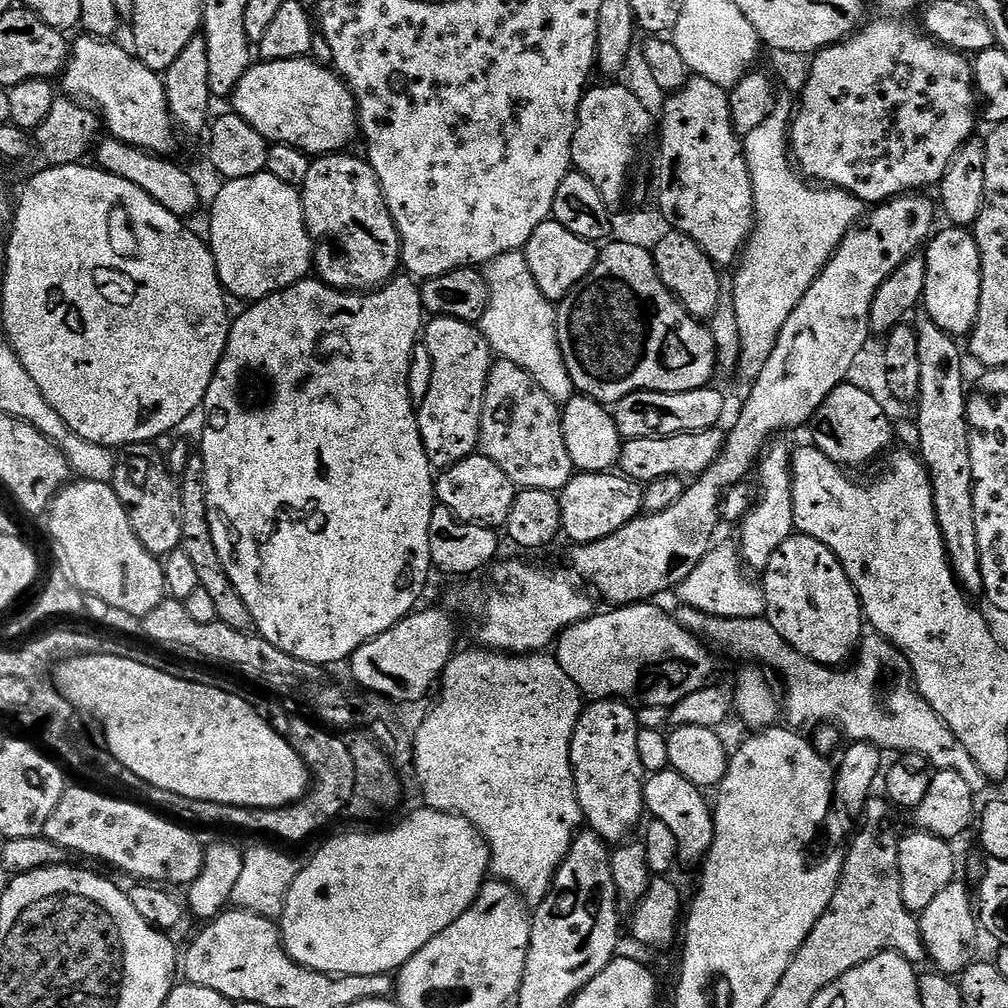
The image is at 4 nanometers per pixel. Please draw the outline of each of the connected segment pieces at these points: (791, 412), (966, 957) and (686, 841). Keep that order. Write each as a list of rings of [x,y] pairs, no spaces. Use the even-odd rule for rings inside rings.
[[[905,194],[897,196],[895,200],[885,200],[883,204],[875,205],[869,211],[872,212],[869,216],[867,213],[855,228],[848,231],[838,250],[828,259],[828,265],[818,274],[810,290],[806,290],[802,302],[798,302],[790,318],[786,318],[786,326],[782,326],[774,350],[770,358],[766,358],[766,366],[762,366],[758,378],[751,381],[749,388],[752,389],[748,392],[748,401],[743,401],[737,424],[727,429],[724,449],[720,456],[699,478],[693,479],[685,487],[681,498],[669,509],[654,514],[641,514],[626,526],[622,526],[622,530],[598,542],[575,549],[576,553],[572,556],[572,564],[577,572],[575,575],[581,581],[589,580],[609,600],[609,605],[623,606],[648,602],[656,598],[652,596],[660,596],[671,588],[672,591],[679,589],[680,583],[688,577],[690,570],[694,570],[694,566],[702,562],[708,549],[713,547],[712,535],[715,534],[716,527],[722,524],[721,500],[724,499],[727,489],[749,479],[775,432],[784,432],[787,428],[800,428],[803,424],[805,427],[818,410],[818,406],[822,406],[822,402],[826,402],[830,393],[851,377],[848,375],[851,374],[868,336],[870,337],[868,315],[882,282],[886,282],[886,278],[890,278],[894,270],[913,259],[933,235],[932,223],[936,220],[936,212],[938,216],[938,208],[933,201],[932,205],[924,196],[927,195]]]
[[[961,882],[946,886],[934,897],[934,902],[919,913],[920,933],[924,943],[924,951],[929,961],[933,960],[935,971],[950,977],[964,971],[973,963],[972,951],[976,948],[976,932],[978,933],[978,912],[974,907],[974,896]]]
[[[665,770],[662,772],[653,772],[644,781],[644,802],[647,811],[653,817],[666,826],[670,826],[670,834],[678,842],[678,857],[688,864],[703,861],[708,851],[712,848],[714,834],[716,833],[716,822],[713,809],[704,801],[705,793],[694,787],[682,774]]]

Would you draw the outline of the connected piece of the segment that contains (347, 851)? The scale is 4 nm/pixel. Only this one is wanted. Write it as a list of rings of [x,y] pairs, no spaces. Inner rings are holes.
[[[423,807],[420,812],[412,815],[405,815],[397,828],[388,828],[385,832],[348,832],[345,836],[336,836],[333,840],[328,840],[316,852],[316,857],[308,865],[301,867],[294,878],[294,886],[290,886],[290,894],[286,898],[284,913],[280,915],[278,927],[280,939],[284,941],[284,951],[288,957],[301,964],[303,968],[309,968],[311,972],[324,972],[327,976],[345,976],[346,974],[389,974],[395,973],[426,942],[430,942],[446,926],[458,922],[466,910],[478,898],[478,894],[483,890],[486,881],[490,876],[490,865],[492,862],[492,849],[484,841],[483,834],[473,826],[464,816],[458,816],[455,812],[439,812],[437,808]]]

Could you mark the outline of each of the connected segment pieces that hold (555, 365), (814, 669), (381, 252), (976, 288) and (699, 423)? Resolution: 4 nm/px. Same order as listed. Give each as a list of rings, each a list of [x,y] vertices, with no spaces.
[[[523,251],[502,254],[483,265],[482,271],[490,290],[490,302],[478,322],[480,333],[499,359],[522,366],[552,400],[561,406],[567,404],[577,395],[577,390],[566,370],[562,346],[558,342],[557,305],[538,290],[538,282],[534,282],[534,274],[530,274]]]
[[[682,603],[671,609],[672,619],[678,622],[691,636],[697,636],[701,644],[713,653],[728,656],[737,656],[740,662],[751,662],[765,669],[773,668],[780,675],[784,683],[784,696],[782,692],[782,716],[793,729],[804,730],[807,724],[811,726],[835,726],[849,741],[861,744],[873,744],[885,753],[911,754],[920,756],[928,761],[933,769],[942,772],[953,772],[960,775],[970,786],[973,794],[980,794],[984,787],[990,784],[987,776],[978,770],[978,762],[966,754],[966,746],[958,742],[955,734],[948,729],[946,722],[932,709],[930,702],[922,698],[922,694],[916,691],[916,685],[912,679],[912,672],[908,669],[908,663],[904,661],[903,654],[889,640],[882,636],[868,634],[861,639],[858,651],[854,659],[847,666],[829,666],[819,664],[794,650],[778,630],[767,618],[755,616],[754,618],[722,618],[721,616],[707,616],[704,612],[696,612],[690,606]]]
[[[329,154],[313,159],[310,174],[306,174],[302,189],[304,221],[314,245],[315,275],[331,288],[338,288],[341,292],[370,292],[384,287],[401,271],[400,235],[386,206],[378,174],[374,174],[367,159],[360,157],[359,160],[356,156],[348,155]]]
[[[944,226],[927,241],[922,259],[926,262],[923,311],[948,336],[964,338],[972,331],[980,305],[980,251],[968,228]]]
[[[716,386],[685,392],[635,392],[626,394],[614,405],[616,428],[624,440],[651,436],[677,436],[683,432],[701,432],[715,428],[722,418],[726,396]]]

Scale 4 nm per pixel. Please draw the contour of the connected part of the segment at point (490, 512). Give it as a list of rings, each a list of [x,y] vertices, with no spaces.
[[[473,454],[452,468],[443,469],[435,477],[436,499],[449,508],[462,522],[481,524],[487,528],[503,529],[510,518],[510,506],[518,491],[516,484],[483,454]]]

